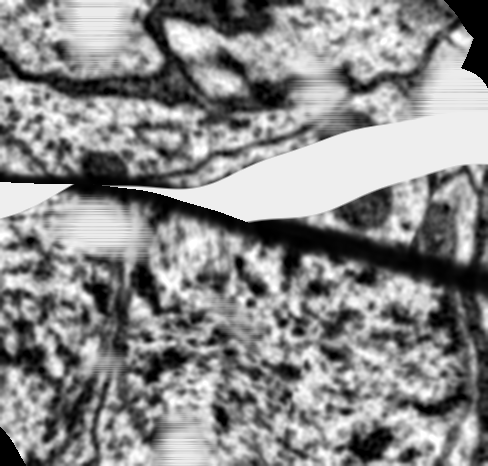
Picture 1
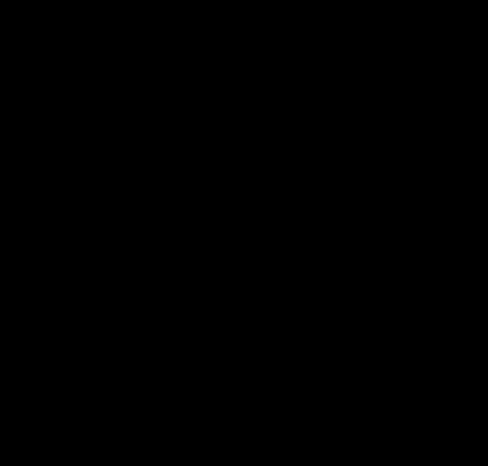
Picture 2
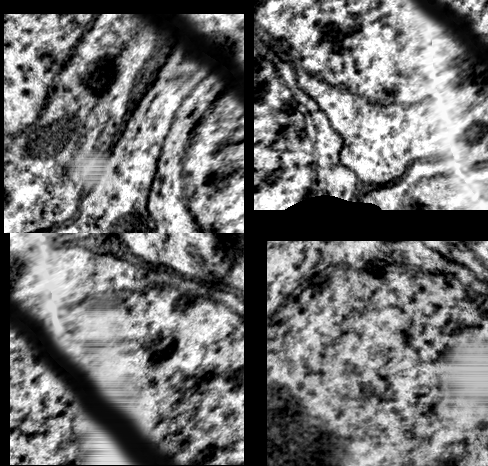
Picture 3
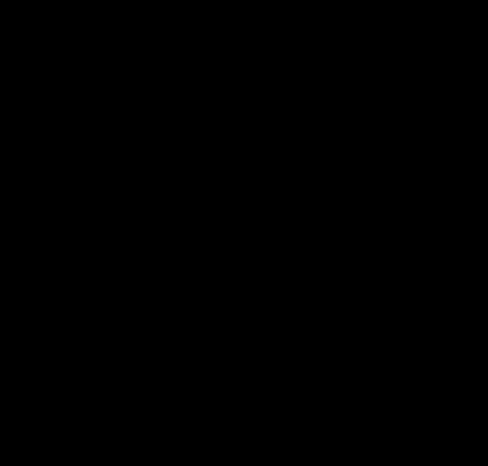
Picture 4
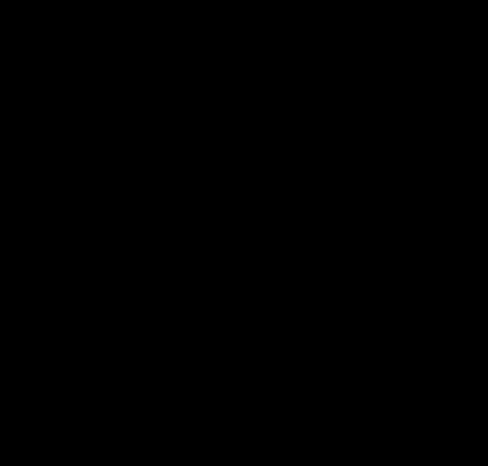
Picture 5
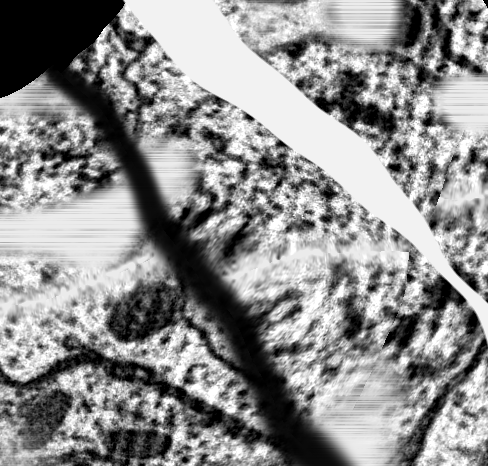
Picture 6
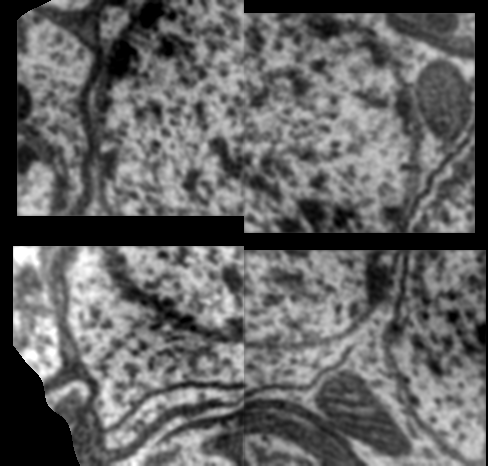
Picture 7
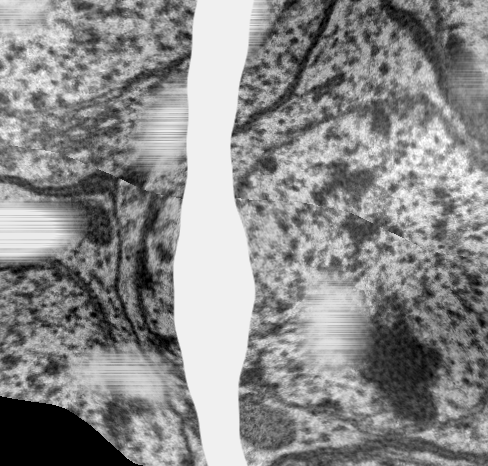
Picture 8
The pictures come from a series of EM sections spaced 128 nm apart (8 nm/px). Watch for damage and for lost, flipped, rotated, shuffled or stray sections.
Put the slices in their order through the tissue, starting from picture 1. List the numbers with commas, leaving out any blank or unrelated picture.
1, 3, 6, 7, 8

